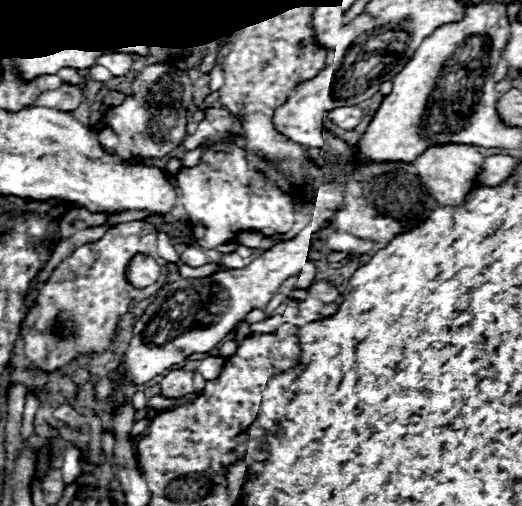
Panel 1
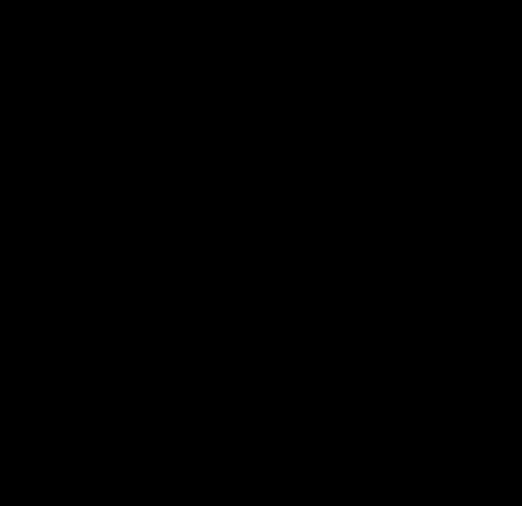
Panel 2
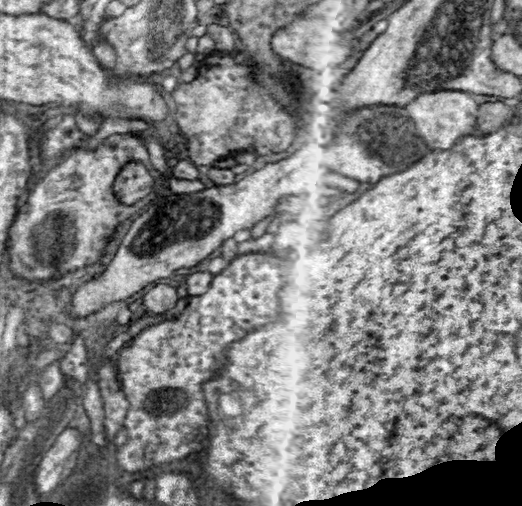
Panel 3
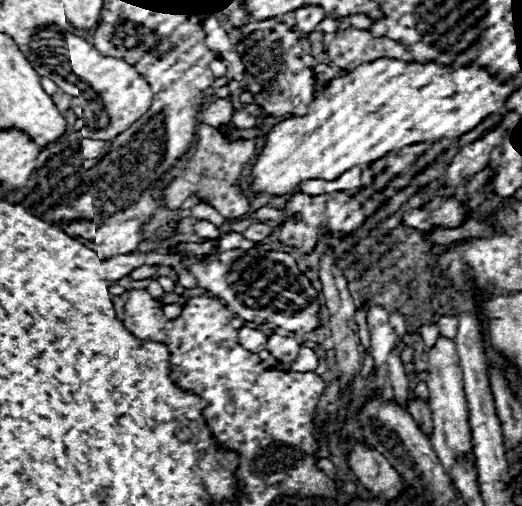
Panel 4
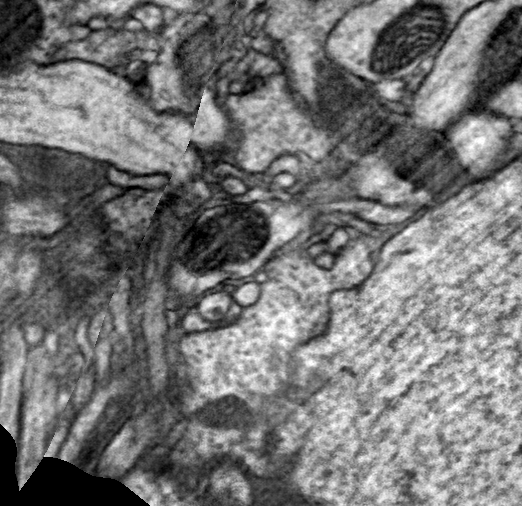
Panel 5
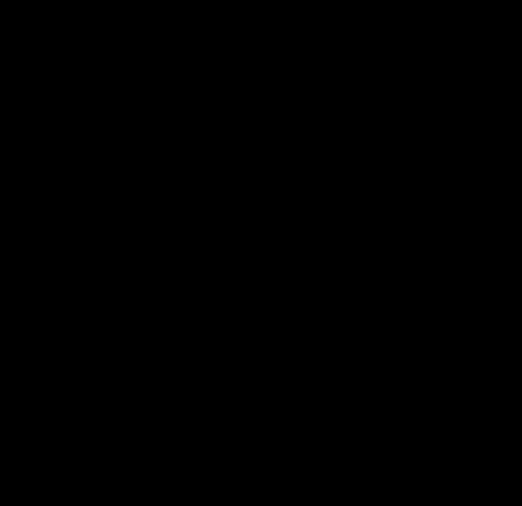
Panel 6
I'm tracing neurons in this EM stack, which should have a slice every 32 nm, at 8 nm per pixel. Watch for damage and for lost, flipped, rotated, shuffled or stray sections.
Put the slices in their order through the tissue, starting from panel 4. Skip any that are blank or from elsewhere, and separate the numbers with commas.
4, 5, 1, 3

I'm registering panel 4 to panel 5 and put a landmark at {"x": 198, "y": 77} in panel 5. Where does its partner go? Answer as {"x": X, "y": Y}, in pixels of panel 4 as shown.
{"x": 263, "y": 85}

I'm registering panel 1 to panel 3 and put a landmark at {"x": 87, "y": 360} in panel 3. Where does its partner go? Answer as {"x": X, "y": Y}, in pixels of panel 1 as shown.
{"x": 105, "y": 450}

